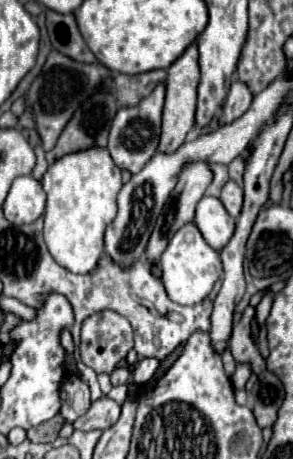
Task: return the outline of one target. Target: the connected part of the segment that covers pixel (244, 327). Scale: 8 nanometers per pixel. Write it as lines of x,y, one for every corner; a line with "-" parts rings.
248,306
242,314
242,320
234,324
232,336
230,336
230,352
236,362
250,364
254,374
260,374
266,370
264,358
258,352
258,344
252,336
252,320
254,320
254,308

